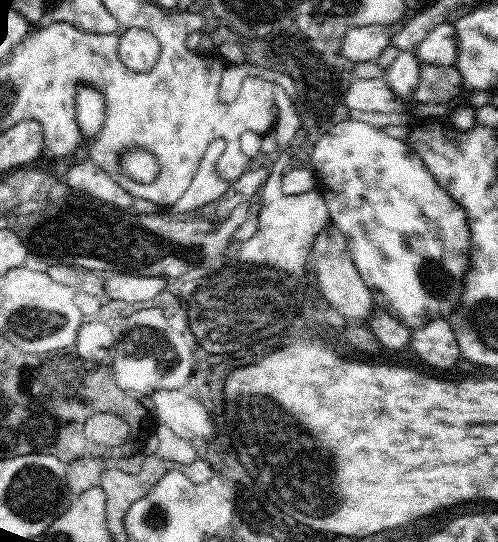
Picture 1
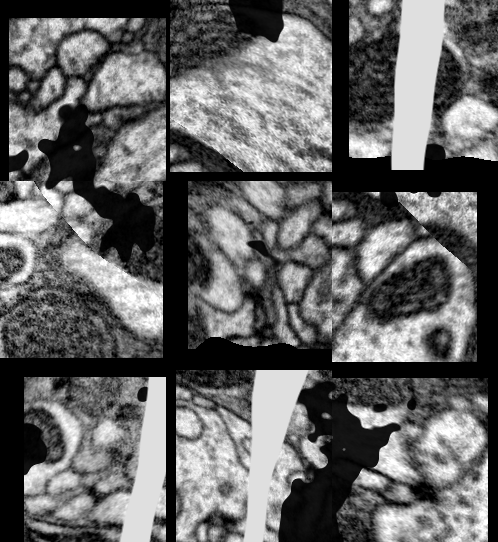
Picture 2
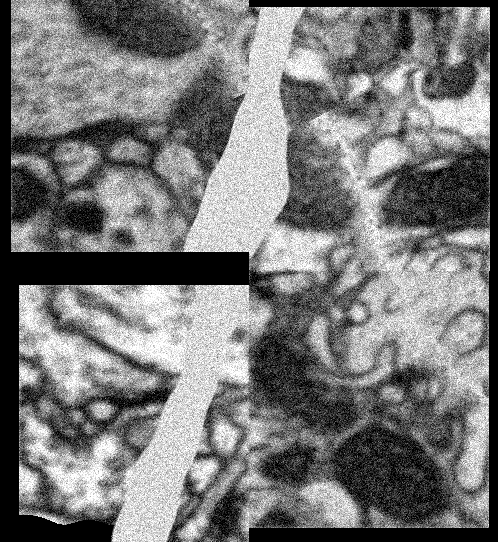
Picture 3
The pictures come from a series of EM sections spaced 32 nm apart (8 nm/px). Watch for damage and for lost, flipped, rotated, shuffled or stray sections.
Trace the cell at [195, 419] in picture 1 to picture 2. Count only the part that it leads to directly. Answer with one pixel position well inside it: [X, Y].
[27, 217]

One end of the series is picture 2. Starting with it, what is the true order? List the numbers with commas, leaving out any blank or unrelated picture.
2, 3, 1

